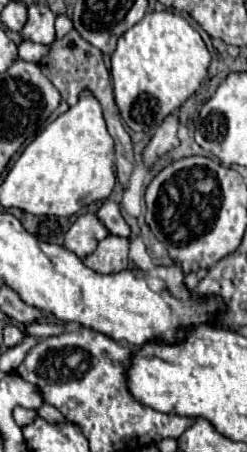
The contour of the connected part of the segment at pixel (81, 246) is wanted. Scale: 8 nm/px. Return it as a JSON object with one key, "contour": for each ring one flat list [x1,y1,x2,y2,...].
{"contour":[[85,213,79,215,71,229,65,233,65,247,73,251,79,259,85,259,107,235,109,231,101,223,101,219,97,219,97,213]]}

